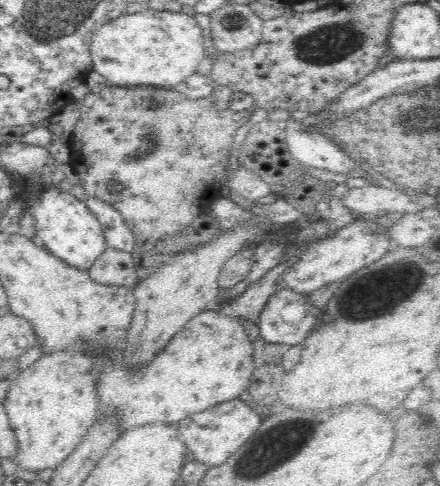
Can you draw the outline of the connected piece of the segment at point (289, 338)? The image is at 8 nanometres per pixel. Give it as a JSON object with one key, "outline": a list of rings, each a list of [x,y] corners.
{"outline":[[[279,289],[265,305],[258,316],[257,328],[254,335],[259,340],[271,344],[288,344],[295,352],[299,350],[309,332],[317,325],[317,316],[321,314],[321,307],[315,306],[311,293],[299,293],[291,289]]]}

